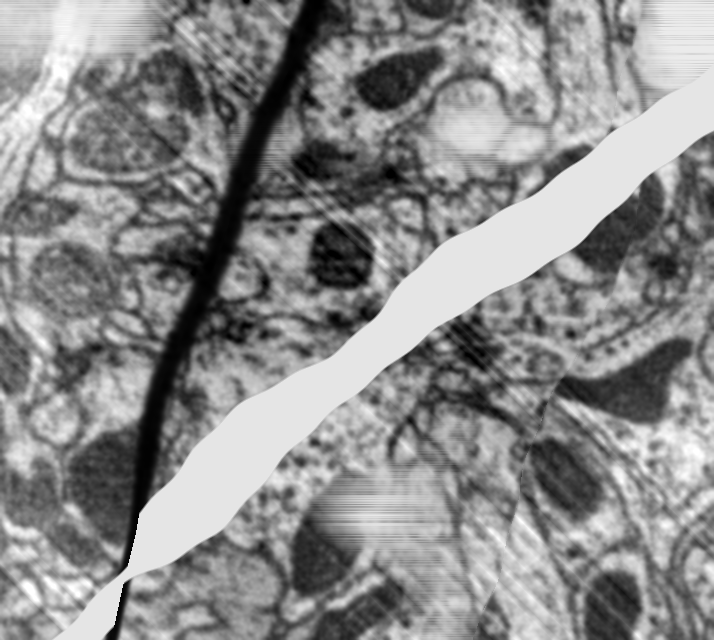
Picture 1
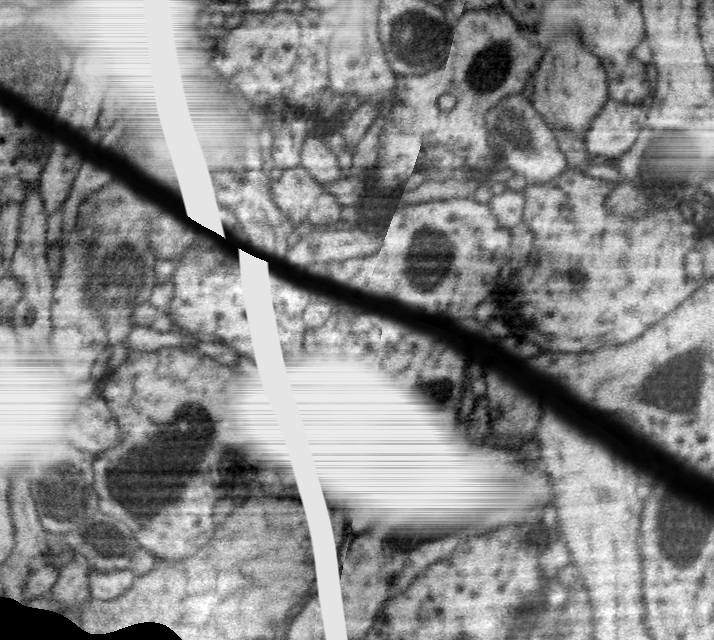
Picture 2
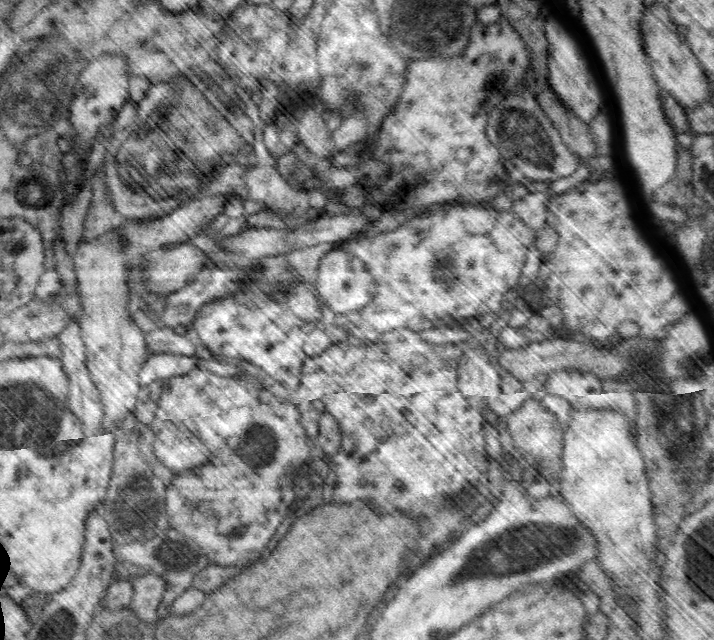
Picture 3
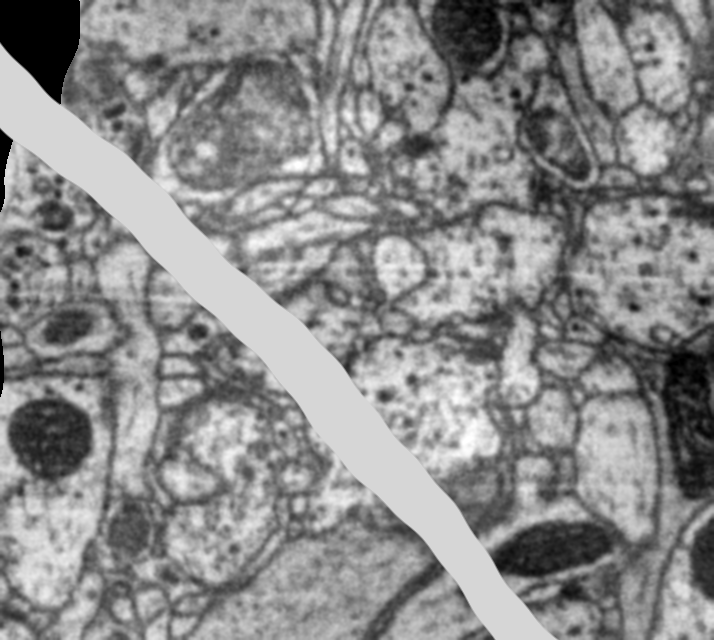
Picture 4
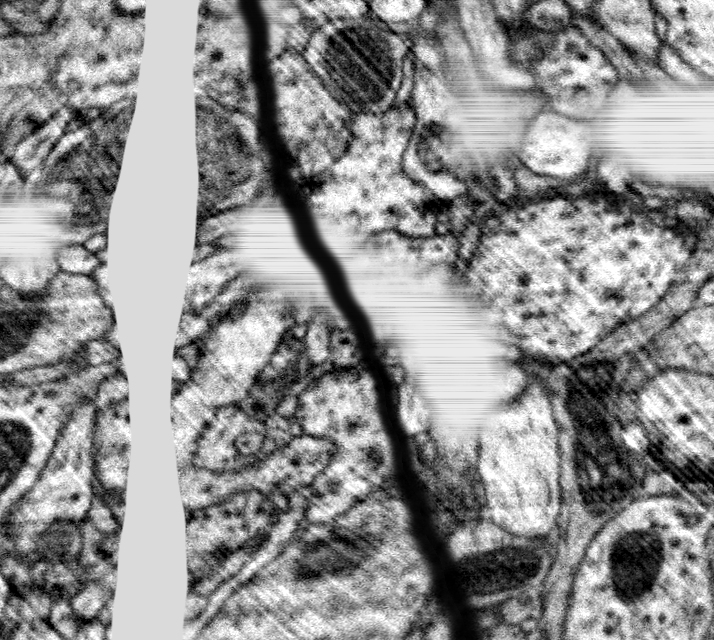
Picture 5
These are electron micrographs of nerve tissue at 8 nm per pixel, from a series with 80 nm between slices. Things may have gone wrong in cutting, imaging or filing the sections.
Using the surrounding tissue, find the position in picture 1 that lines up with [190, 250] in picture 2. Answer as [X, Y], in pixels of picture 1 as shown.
[148, 265]

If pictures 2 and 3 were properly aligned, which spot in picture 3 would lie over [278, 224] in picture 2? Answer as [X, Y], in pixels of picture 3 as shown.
[290, 206]

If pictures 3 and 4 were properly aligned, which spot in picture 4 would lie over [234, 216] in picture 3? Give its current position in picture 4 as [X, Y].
[292, 201]

